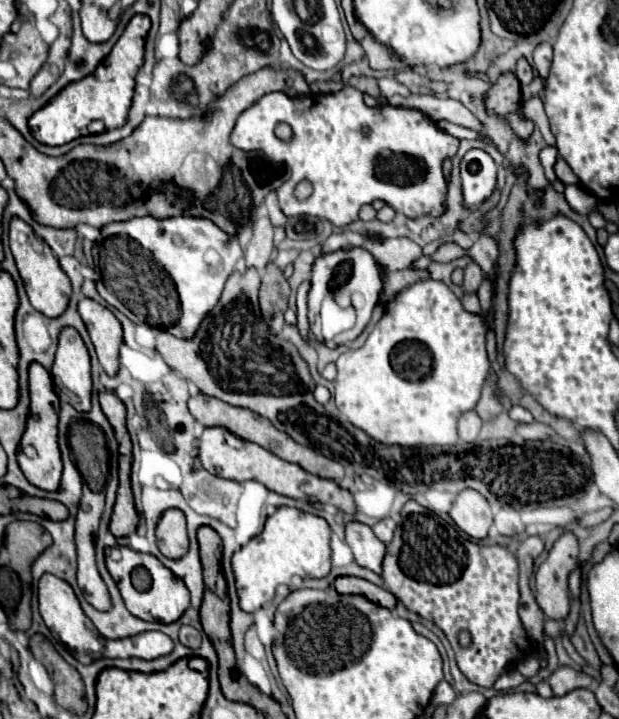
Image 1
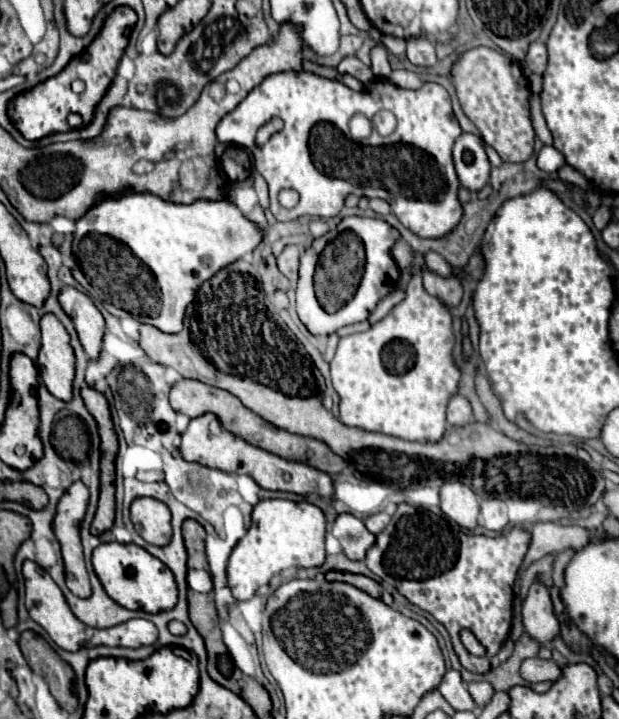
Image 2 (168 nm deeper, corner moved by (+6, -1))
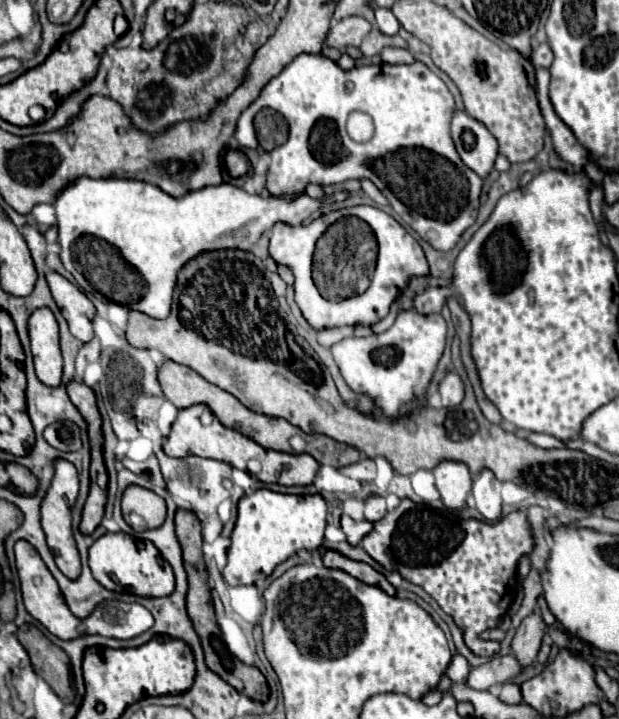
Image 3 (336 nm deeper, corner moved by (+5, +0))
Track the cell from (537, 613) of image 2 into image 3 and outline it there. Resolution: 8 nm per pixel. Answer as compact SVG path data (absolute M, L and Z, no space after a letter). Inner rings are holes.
M532 612L528 618L522 620L512 640L512 650L522 666L528 666L536 660L544 636L546 636L546 622L540 616L540 612Z

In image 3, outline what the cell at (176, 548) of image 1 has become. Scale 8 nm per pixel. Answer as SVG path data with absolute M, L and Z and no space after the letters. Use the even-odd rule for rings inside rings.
M130 486L122 496L122 514L126 524L136 532L154 530L160 528L166 520L166 504L152 490Z

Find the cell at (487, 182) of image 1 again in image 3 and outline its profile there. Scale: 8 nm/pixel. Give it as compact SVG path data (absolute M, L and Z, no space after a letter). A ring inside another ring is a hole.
M456 112L452 118L452 140L462 162L480 178L486 178L498 156L498 144L488 128L466 112Z

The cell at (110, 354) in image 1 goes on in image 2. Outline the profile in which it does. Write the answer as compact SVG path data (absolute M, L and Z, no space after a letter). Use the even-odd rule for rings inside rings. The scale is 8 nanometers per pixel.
M65 285L61 289L59 303L61 303L63 311L71 317L87 357L89 359L99 357L105 321L103 321L103 315L99 313L99 309L95 307L95 303L85 293L81 293L69 285Z

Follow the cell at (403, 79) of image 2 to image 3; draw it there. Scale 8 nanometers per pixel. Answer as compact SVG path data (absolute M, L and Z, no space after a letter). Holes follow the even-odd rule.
M384 48L380 58L386 64L412 64L414 62L412 54L408 50L402 50L402 48Z

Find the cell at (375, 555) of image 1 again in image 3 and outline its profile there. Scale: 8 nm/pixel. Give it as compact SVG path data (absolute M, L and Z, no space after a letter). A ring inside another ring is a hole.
M342 514L342 518L340 518L340 528L342 528L342 532L346 534L348 544L350 544L350 546L358 546L358 544L362 542L362 538L372 530L372 524L366 522L366 520L354 522L350 516Z

